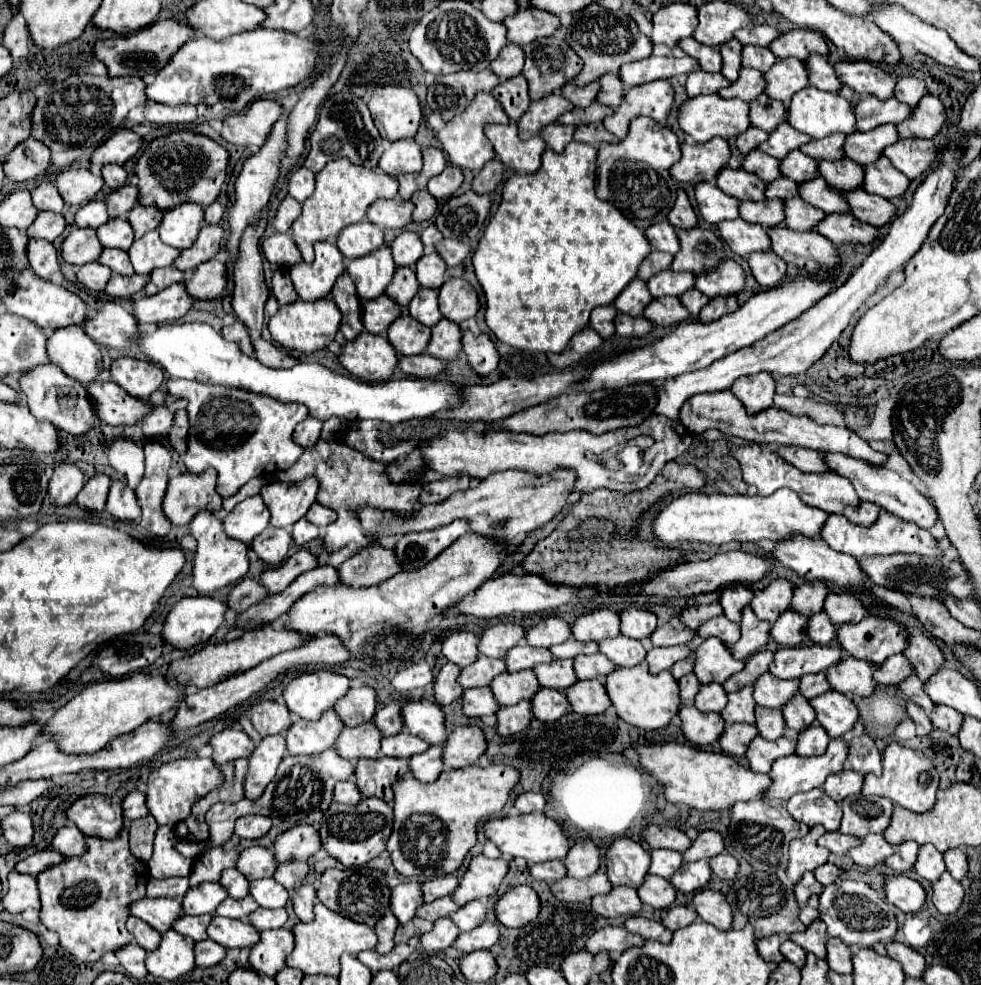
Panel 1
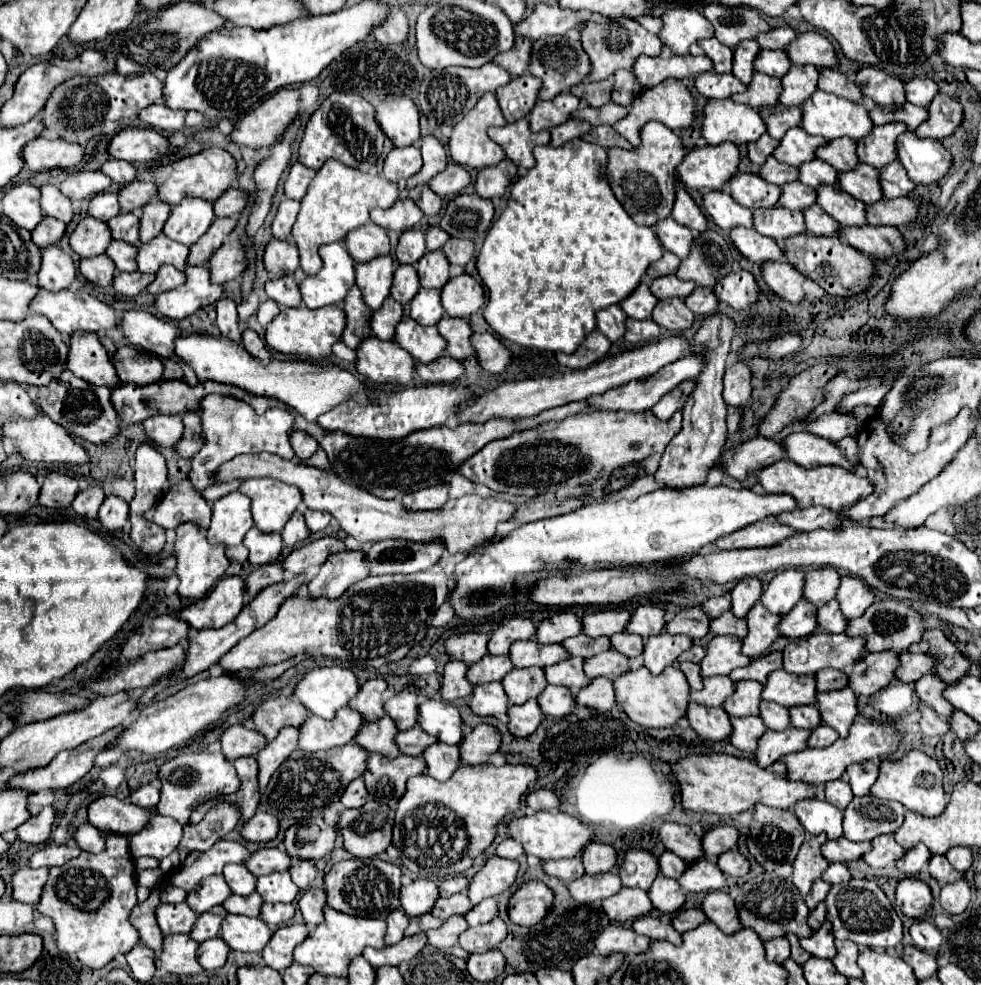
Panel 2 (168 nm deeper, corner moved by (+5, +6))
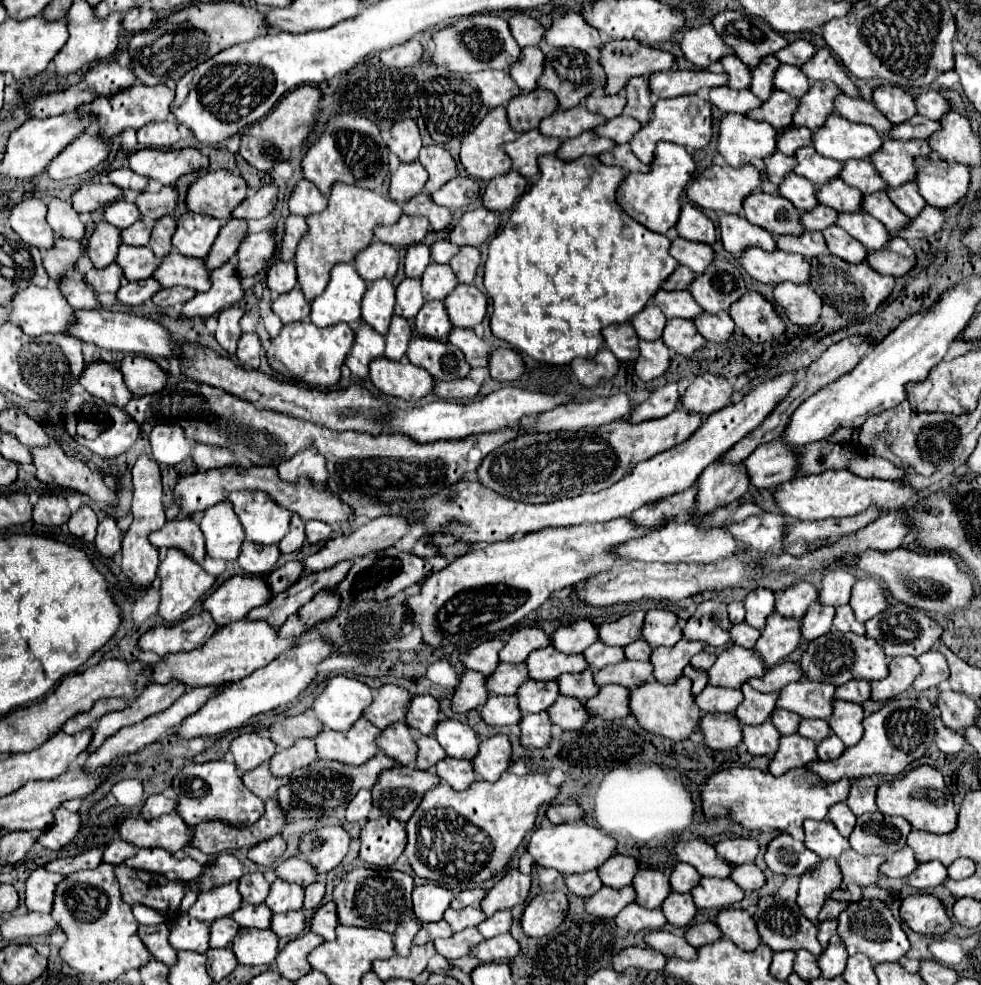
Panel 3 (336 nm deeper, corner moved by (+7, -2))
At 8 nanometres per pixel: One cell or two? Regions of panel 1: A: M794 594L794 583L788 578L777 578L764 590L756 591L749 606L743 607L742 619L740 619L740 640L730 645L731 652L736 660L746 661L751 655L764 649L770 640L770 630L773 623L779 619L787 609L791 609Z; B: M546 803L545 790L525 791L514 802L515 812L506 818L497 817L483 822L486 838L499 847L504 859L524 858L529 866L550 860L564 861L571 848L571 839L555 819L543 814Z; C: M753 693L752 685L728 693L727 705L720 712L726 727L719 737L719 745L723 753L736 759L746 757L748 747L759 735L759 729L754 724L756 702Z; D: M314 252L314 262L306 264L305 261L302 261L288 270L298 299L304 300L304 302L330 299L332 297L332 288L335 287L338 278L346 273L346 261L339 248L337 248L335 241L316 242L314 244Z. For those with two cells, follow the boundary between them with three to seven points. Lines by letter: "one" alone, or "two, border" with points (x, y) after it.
A: two, border (749, 606), (757, 617), (765, 619), (772, 624)
B: two, border (542, 811), (528, 812), (515, 812)
C: two, border (753, 724), (736, 722), (726, 725)
D: one

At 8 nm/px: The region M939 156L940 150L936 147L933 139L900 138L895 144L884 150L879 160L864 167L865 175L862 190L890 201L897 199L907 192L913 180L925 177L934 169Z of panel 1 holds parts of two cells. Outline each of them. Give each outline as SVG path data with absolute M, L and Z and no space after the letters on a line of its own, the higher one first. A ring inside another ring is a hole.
M900 138L883 155L909 180L925 177L939 160L940 150L933 139Z
M881 155L874 164L865 166L864 172L862 190L890 201L903 196L912 182L885 155Z

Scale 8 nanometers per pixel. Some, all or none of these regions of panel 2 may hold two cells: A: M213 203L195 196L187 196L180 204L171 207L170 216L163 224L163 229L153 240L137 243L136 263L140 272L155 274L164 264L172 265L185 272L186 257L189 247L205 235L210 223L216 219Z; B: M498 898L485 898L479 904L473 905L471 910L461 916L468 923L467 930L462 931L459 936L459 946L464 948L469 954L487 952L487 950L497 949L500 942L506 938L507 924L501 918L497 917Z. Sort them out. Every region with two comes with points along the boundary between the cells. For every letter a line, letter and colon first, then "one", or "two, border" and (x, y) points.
A: two, border (161, 233), (175, 241), (188, 247)
B: two, border (496, 917), (485, 923), (469, 927)

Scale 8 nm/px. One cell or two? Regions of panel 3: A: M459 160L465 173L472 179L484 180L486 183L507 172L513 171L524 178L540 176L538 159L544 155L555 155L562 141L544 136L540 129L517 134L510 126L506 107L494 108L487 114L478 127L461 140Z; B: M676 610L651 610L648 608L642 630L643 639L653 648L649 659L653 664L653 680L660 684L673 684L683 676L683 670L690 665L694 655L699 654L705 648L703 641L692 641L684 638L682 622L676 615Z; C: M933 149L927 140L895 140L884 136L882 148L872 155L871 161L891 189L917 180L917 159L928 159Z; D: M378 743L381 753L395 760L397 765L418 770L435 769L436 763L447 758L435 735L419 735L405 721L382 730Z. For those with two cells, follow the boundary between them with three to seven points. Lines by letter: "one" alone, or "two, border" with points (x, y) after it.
A: two, border (519, 135), (502, 146), (511, 160), (512, 170)
B: two, border (682, 636), (671, 645), (657, 645), (653, 649)
C: one
D: two, border (416, 733), (415, 744), (418, 750), (414, 760), (415, 766)

